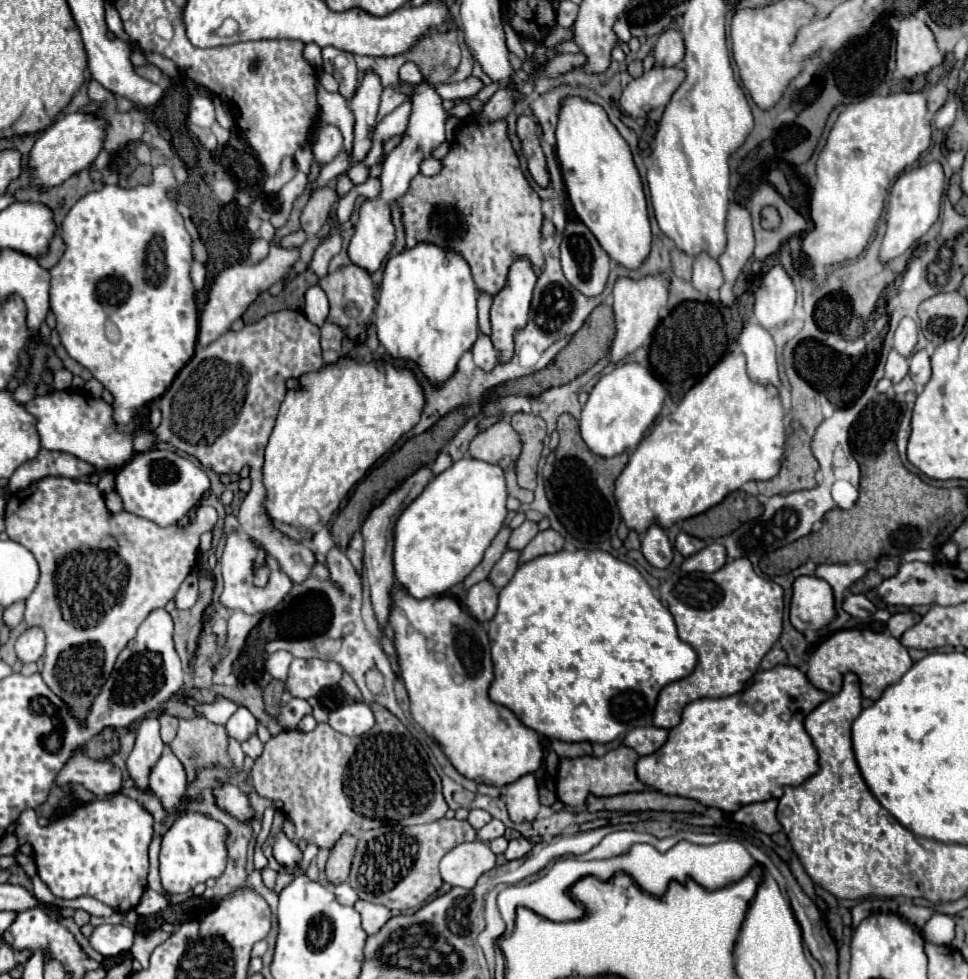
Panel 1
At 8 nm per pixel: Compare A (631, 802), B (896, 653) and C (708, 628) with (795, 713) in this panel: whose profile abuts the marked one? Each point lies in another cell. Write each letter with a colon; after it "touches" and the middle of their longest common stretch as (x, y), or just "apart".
A: touches (680, 795)
B: touches (816, 686)
C: touches (711, 697)

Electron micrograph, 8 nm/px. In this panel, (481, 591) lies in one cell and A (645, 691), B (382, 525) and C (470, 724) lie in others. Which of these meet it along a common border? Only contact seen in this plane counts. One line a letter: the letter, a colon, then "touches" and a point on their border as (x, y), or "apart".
A: touches (496, 608)
B: apart
C: touches (471, 614)

